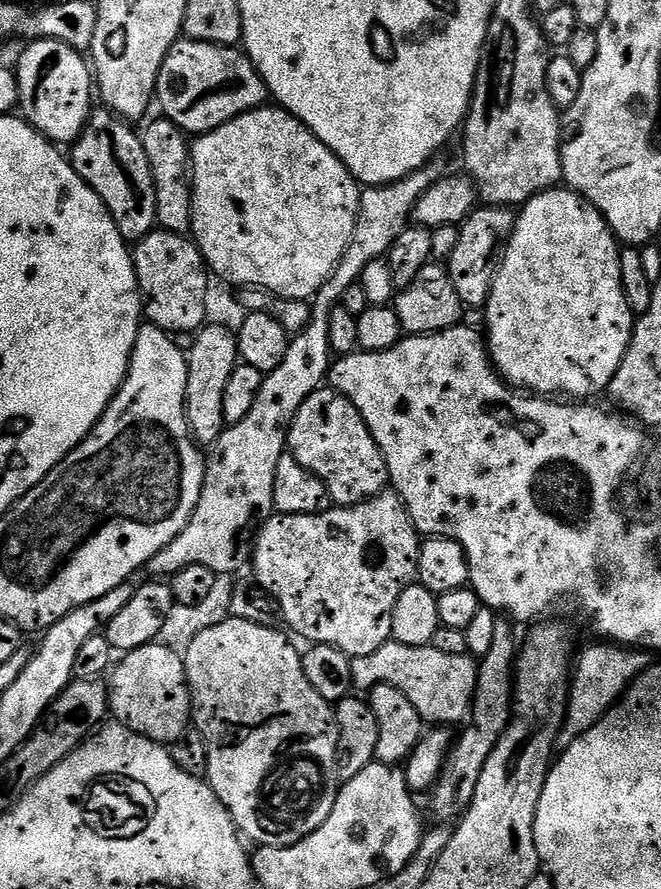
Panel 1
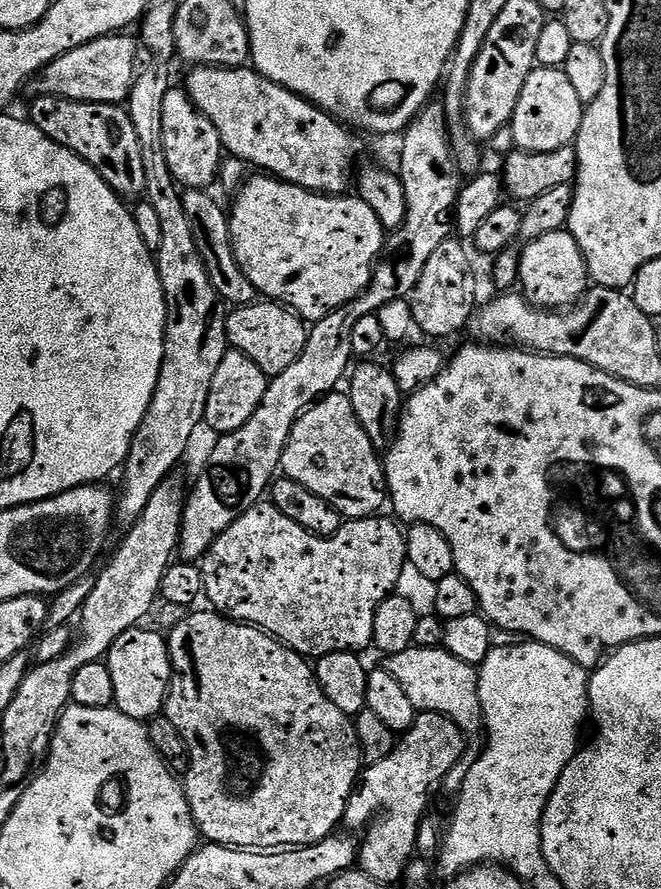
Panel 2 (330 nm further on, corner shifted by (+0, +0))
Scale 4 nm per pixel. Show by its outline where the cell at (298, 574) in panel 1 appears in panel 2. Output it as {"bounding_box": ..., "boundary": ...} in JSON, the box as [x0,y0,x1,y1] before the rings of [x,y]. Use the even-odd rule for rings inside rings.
{"bounding_box":[198,502,408,658],"boundary":[[[271,502],[256,504],[253,508],[251,506],[245,507],[236,517],[236,521],[208,547],[208,551],[199,561],[198,567],[204,579],[204,596],[212,603],[209,605],[215,611],[239,623],[259,628],[260,631],[266,632],[270,636],[275,636],[280,643],[291,648],[293,652],[299,652],[305,658],[319,658],[327,652],[356,652],[364,647],[367,649],[372,643],[372,635],[374,634],[376,608],[387,596],[395,593],[399,574],[408,558],[404,532],[402,528],[399,528],[401,525],[395,519],[392,520],[387,520],[384,514],[364,516],[360,520],[348,520],[341,523],[340,529],[332,536],[316,536],[302,526],[298,526],[298,522],[290,522],[290,518],[286,518],[286,514],[279,512]]]}

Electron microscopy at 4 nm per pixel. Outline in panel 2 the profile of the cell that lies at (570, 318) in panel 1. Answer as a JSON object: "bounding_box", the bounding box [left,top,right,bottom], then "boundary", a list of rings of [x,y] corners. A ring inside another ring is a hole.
{"bounding_box":[518,230,590,310],"boundary":[[[566,230],[547,232],[542,234],[537,240],[527,241],[523,245],[520,254],[520,278],[518,284],[522,289],[524,299],[538,308],[563,310],[569,304],[576,303],[584,295],[590,284],[586,262],[584,261],[582,250],[578,250],[578,242],[574,242],[574,238]]]}

